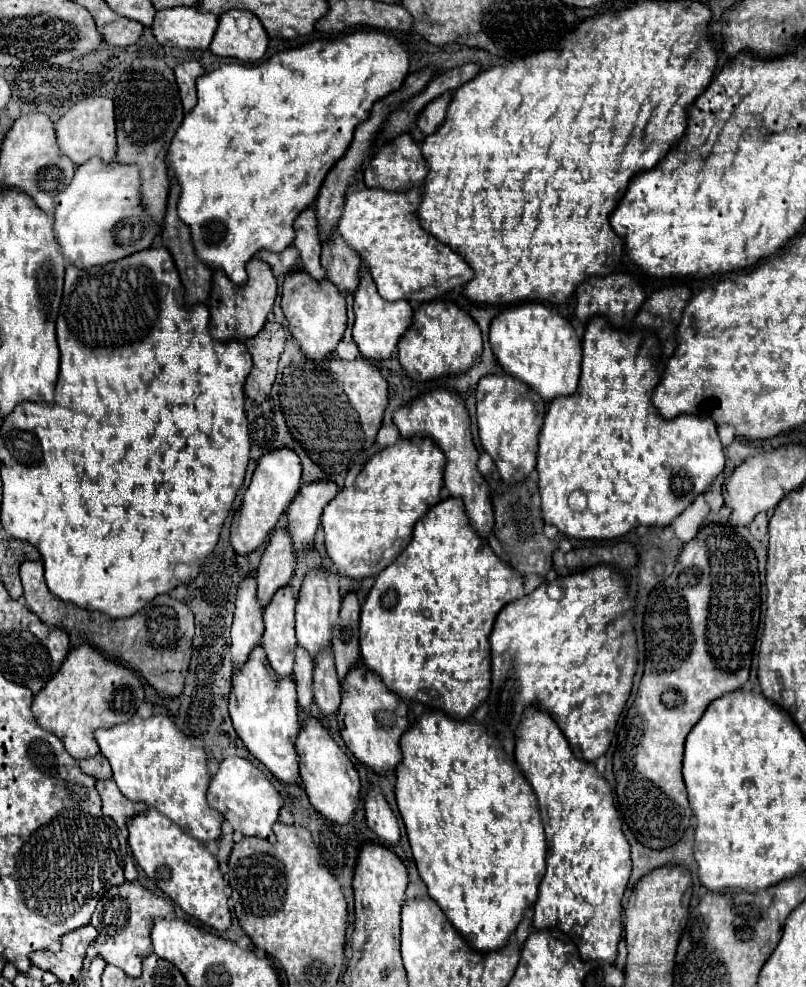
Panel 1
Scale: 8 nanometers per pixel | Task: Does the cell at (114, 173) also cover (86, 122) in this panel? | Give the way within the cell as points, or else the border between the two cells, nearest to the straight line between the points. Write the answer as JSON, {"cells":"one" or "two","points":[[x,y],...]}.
{"cells":"two","points":[[76,167],[81,166],[81,164],[94,157],[99,157],[104,161],[115,159]]}

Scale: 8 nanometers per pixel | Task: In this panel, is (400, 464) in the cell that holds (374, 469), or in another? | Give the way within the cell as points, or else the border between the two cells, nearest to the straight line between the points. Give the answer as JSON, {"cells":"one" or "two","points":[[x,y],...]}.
{"cells":"one","points":[[377,467]]}

